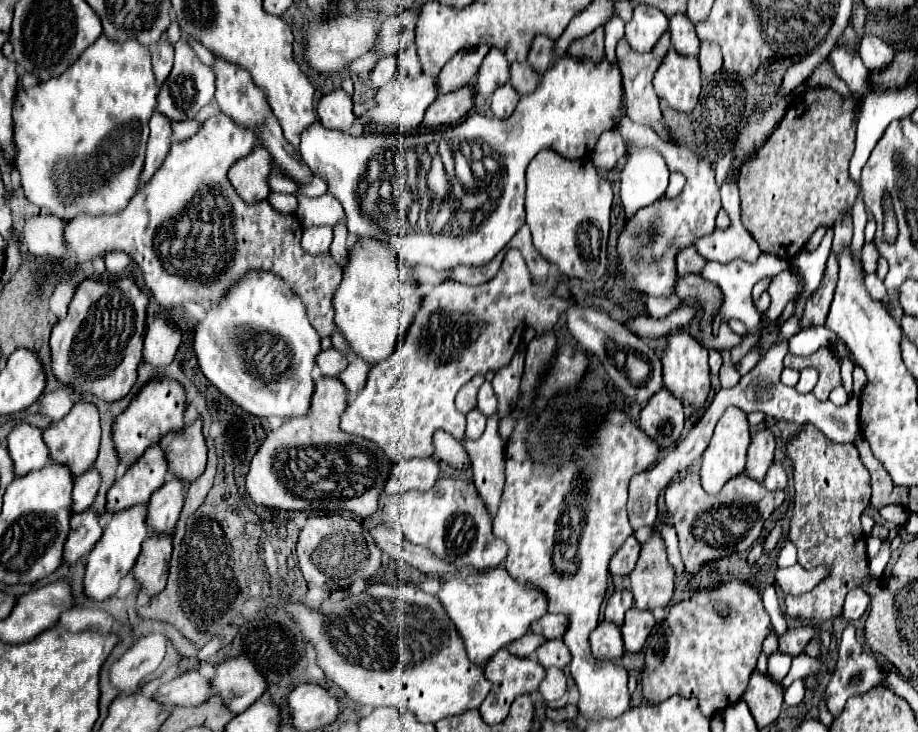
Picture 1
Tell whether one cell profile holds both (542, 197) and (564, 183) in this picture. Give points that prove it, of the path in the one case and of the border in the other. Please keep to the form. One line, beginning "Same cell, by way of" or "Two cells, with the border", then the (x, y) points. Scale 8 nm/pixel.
Same cell, by way of (553, 189)

